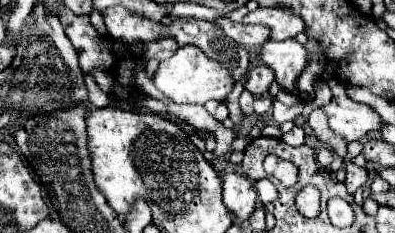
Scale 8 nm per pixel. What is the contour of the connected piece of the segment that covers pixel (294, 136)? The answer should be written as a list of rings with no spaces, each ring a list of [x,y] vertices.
[[[296,125],[290,133],[284,133],[284,135],[282,135],[282,139],[284,139],[288,145],[298,147],[298,145],[302,145],[302,143],[304,143],[304,129]]]

